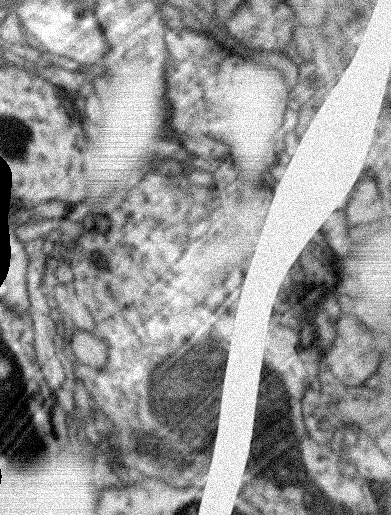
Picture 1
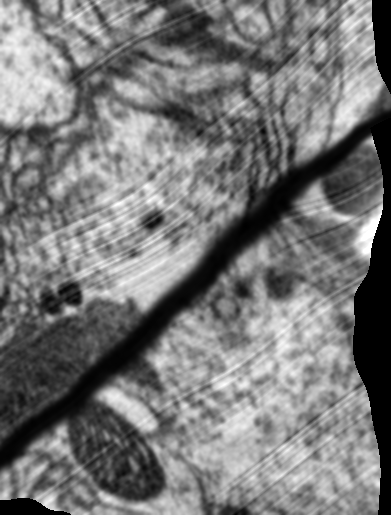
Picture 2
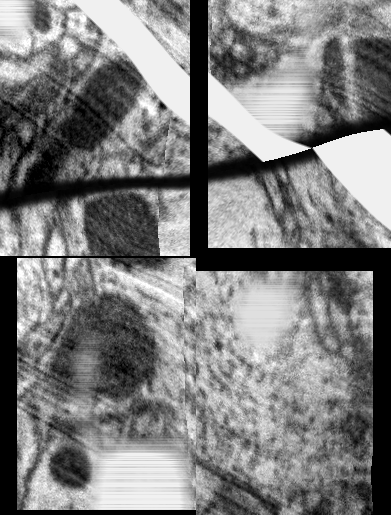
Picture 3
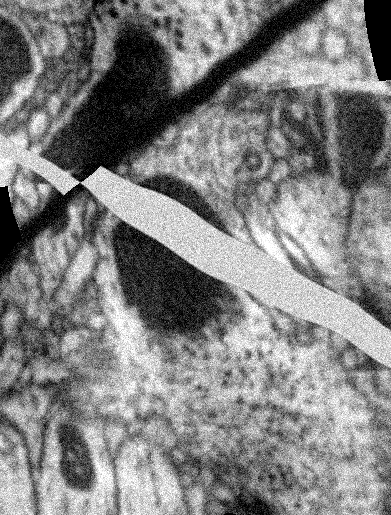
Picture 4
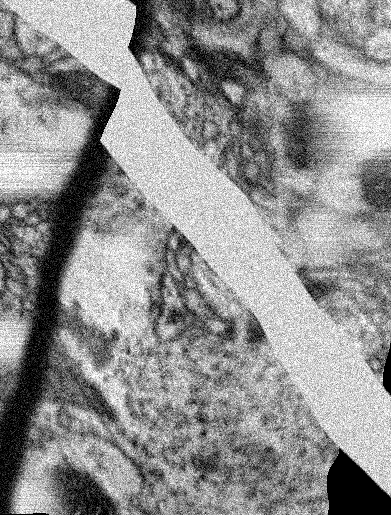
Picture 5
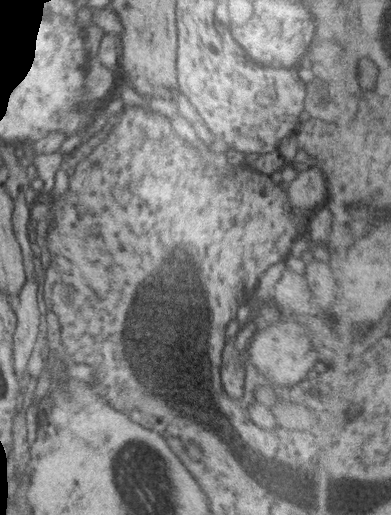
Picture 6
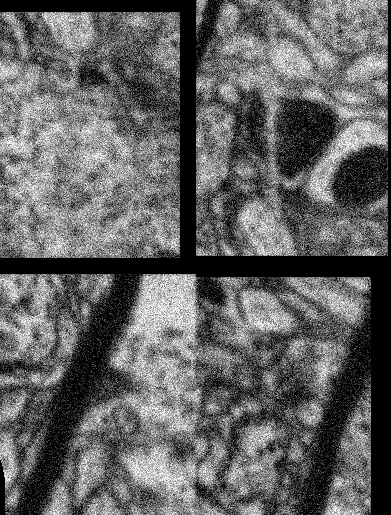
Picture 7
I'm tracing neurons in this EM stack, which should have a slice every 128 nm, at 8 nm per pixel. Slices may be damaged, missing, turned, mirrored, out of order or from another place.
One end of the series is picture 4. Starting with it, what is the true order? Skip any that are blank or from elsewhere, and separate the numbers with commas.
4, 3, 7, 5, 2, 1, 6

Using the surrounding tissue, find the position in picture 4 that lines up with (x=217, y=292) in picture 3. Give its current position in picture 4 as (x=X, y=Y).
(x=261, y=353)

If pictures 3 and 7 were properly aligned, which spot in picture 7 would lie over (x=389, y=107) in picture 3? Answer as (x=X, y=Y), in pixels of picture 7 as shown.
(x=304, y=154)

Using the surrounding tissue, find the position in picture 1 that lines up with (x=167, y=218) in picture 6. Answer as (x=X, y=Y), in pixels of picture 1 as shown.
(x=174, y=276)

